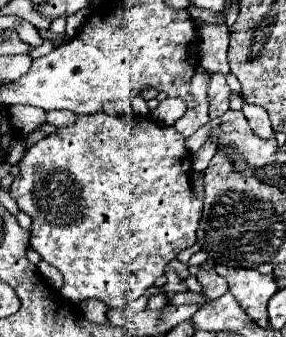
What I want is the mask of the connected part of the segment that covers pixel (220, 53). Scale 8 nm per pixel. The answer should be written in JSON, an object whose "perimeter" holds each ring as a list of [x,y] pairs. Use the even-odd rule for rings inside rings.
{"perimeter":[[[202,24],[198,32],[198,52],[200,52],[200,66],[208,72],[222,72],[230,74],[228,66],[228,28],[216,24]]]}

